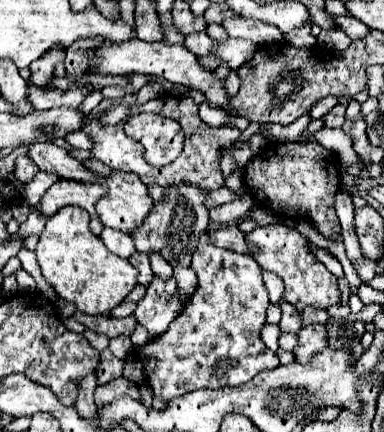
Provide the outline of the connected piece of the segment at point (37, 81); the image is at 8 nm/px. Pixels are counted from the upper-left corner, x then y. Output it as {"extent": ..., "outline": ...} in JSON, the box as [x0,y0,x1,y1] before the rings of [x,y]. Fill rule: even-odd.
{"extent":[30,46,66,86],"outline":[[[56,46],[54,50],[48,50],[42,58],[34,60],[30,64],[30,72],[32,72],[32,84],[34,86],[46,86],[50,76],[54,74],[54,66],[62,64],[66,58],[66,50],[62,50],[60,46]]]}

